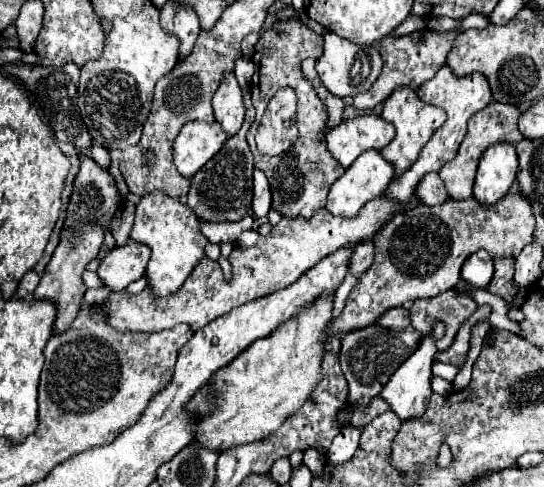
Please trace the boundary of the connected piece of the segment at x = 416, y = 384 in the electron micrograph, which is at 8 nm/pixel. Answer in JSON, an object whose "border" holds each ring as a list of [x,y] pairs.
{"border":[[[434,322],[432,324],[432,332],[422,336],[420,346],[416,348],[416,352],[392,374],[392,378],[388,380],[388,384],[380,392],[380,396],[390,404],[392,412],[396,412],[402,420],[422,416],[426,406],[428,406],[428,402],[430,402],[430,396],[432,396],[432,388],[430,388],[430,382],[432,382],[432,360],[434,360],[434,354],[438,352],[436,350],[436,342],[444,336],[444,330],[446,330],[444,324]]]}

